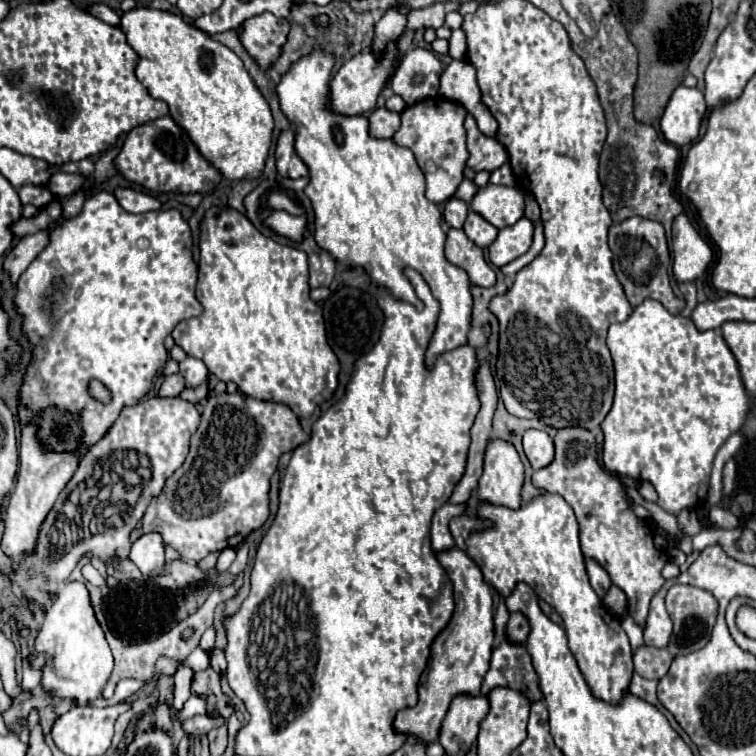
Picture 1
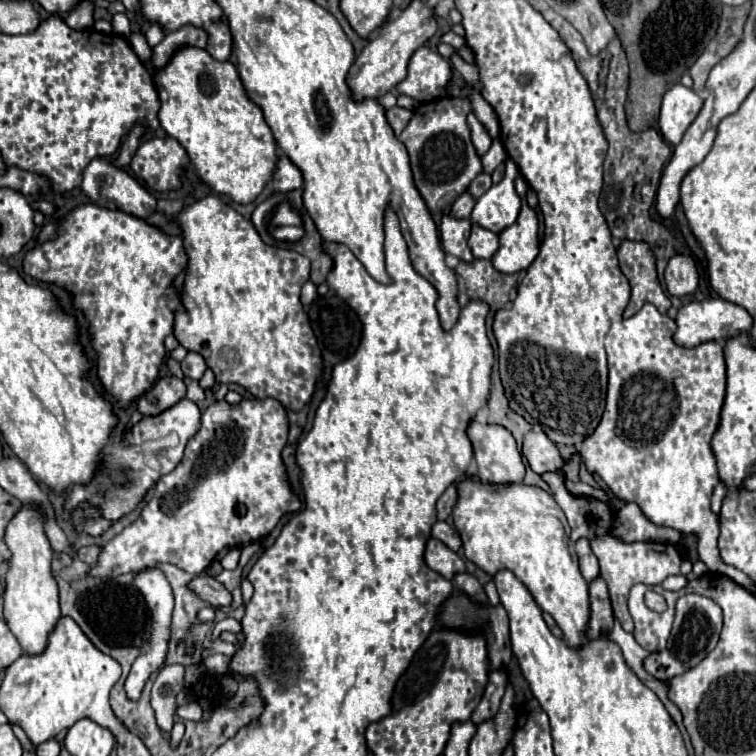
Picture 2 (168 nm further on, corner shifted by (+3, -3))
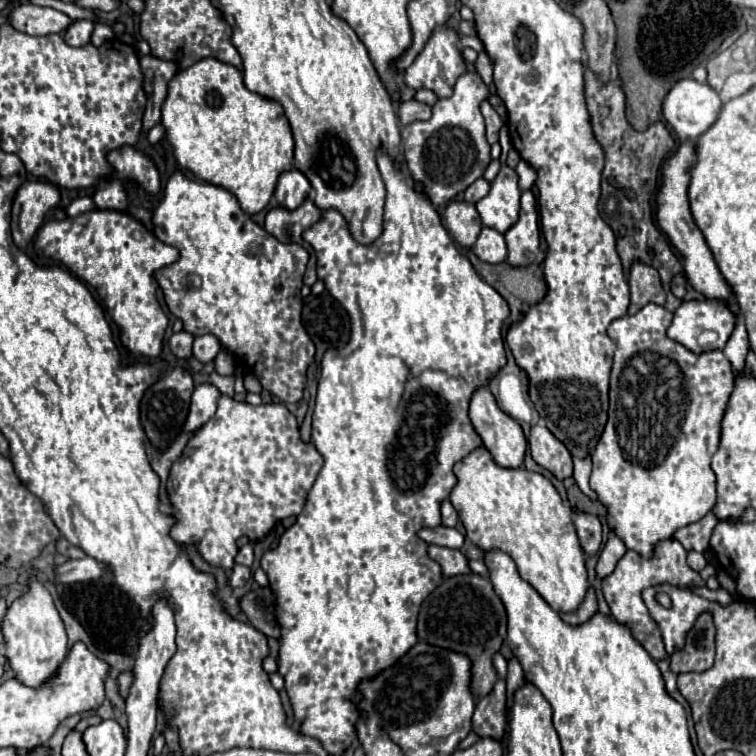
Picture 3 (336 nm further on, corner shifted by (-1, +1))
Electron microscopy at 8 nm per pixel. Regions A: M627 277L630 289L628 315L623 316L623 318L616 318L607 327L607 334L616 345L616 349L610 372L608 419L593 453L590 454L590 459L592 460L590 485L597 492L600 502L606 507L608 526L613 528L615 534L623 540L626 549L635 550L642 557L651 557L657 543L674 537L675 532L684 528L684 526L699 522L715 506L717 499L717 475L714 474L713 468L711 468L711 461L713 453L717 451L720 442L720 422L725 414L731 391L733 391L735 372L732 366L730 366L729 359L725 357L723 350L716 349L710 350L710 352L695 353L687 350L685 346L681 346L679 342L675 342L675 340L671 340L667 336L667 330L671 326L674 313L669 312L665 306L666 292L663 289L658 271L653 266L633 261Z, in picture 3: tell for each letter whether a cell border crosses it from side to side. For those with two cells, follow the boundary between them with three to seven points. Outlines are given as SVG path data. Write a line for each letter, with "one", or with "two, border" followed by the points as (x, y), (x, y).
A: two, border (664, 306), (650, 302), (643, 305), (635, 313), (628, 315)

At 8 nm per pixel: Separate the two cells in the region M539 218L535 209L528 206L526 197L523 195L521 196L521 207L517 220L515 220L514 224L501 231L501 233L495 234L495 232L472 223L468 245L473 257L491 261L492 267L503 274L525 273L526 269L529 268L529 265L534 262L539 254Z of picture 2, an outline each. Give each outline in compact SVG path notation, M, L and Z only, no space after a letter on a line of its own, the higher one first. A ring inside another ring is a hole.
M521 196L517 220L498 234L500 246L491 259L492 267L503 274L525 273L539 254L539 218Z
M472 223L468 245L475 259L491 261L497 250L499 250L500 242L498 234Z

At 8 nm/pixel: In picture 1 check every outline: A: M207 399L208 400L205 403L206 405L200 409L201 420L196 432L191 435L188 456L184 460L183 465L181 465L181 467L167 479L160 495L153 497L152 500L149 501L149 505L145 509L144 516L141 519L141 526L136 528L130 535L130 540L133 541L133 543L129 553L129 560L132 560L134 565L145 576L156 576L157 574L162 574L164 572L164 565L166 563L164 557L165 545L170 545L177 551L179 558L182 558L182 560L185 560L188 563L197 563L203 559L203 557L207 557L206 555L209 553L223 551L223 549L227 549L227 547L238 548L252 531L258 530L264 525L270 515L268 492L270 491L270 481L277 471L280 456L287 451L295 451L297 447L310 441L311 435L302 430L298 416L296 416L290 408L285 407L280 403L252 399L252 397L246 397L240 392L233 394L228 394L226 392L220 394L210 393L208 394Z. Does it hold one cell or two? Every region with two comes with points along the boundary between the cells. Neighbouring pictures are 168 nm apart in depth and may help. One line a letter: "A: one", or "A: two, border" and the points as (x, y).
A: two, border (133, 542), (143, 532), (157, 530), (165, 544)

